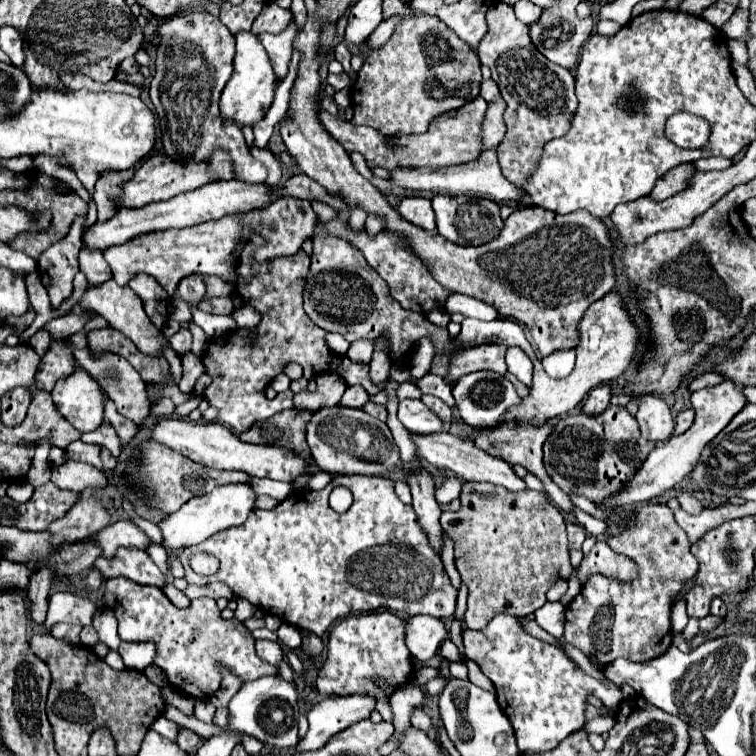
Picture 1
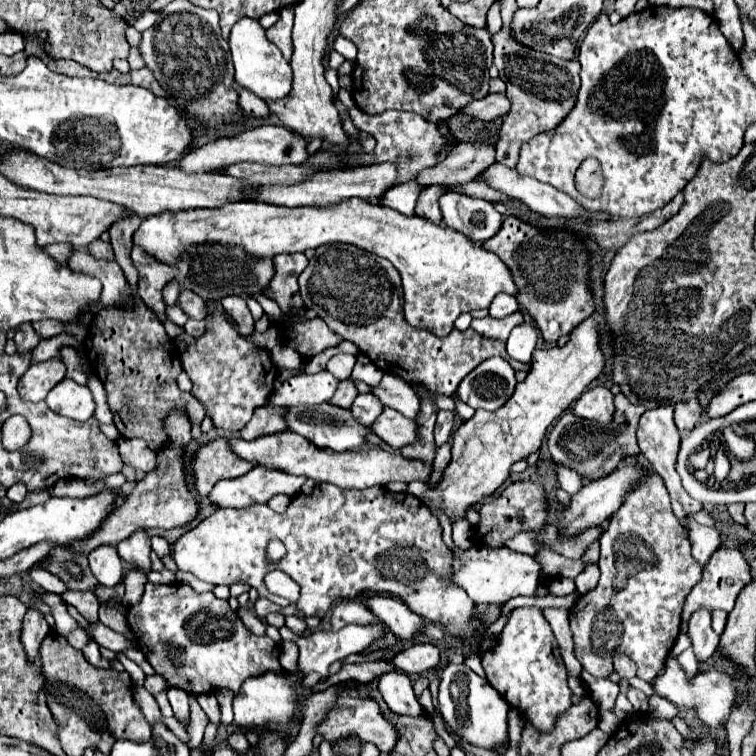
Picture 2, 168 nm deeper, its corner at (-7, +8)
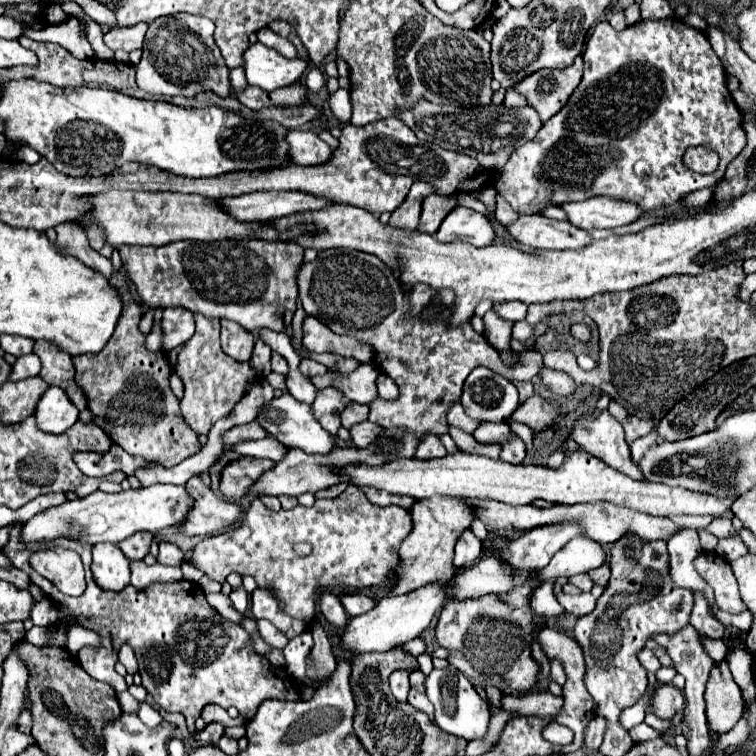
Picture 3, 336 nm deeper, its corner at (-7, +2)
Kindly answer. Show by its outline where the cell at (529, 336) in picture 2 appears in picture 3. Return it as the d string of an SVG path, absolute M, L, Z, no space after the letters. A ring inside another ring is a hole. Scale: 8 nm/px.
M518 321L518 323L514 323L512 337L518 339L518 341L528 341L528 339L532 337L532 325L530 325L528 321Z

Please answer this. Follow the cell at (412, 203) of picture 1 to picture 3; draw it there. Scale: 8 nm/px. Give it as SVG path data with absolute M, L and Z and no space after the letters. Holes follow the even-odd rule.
M428 195L422 201L422 215L420 215L420 225L418 231L420 233L428 233L434 235L440 227L440 223L444 221L444 217L456 207L456 199L452 197L440 197L440 195Z

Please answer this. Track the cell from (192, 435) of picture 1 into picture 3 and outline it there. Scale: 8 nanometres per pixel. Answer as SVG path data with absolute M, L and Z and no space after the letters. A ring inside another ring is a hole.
M458 451L434 461L420 459L396 459L384 467L348 467L352 485L368 485L384 489L388 493L412 495L416 499L448 495L464 499L492 499L508 505L530 505L536 499L544 499L558 505L576 505L576 503L596 503L608 501L612 505L630 507L634 511L652 515L652 517L670 517L670 515L716 515L720 517L726 509L732 507L736 497L714 497L708 493L688 491L682 487L668 487L650 481L634 481L628 475L608 467L600 459L588 455L586 451L576 451L572 457L566 457L558 469L540 467L540 465L510 465L494 461L484 455Z

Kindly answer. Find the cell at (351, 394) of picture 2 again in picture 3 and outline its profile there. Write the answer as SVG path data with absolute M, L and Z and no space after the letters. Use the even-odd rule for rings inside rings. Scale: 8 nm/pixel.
M334 387L320 389L314 403L310 405L314 419L330 433L336 435L340 427L340 411L344 409L346 401L340 397L340 391L334 391Z

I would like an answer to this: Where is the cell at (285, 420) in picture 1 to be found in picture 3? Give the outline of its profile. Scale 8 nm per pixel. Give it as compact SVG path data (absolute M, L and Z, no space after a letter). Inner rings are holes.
M252 421L252 423L238 425L238 427L230 429L230 431L226 431L226 433L222 435L222 441L224 441L224 445L234 445L234 443L252 441L252 439L264 439L266 435L268 435L268 433L266 433L256 421Z

